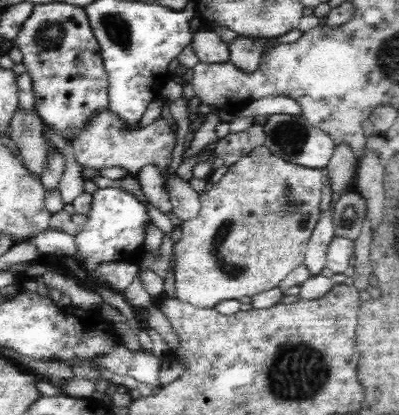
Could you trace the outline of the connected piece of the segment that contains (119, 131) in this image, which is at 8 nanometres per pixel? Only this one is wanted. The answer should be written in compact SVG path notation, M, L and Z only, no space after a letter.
M106 106L102 112L92 114L89 122L71 139L71 145L76 161L86 168L102 169L120 167L130 172L140 170L146 164L154 164L161 175L166 172L170 164L170 156L175 145L175 132L162 117L157 118L149 126L138 128L128 127L128 123L117 118L117 114L111 112Z

